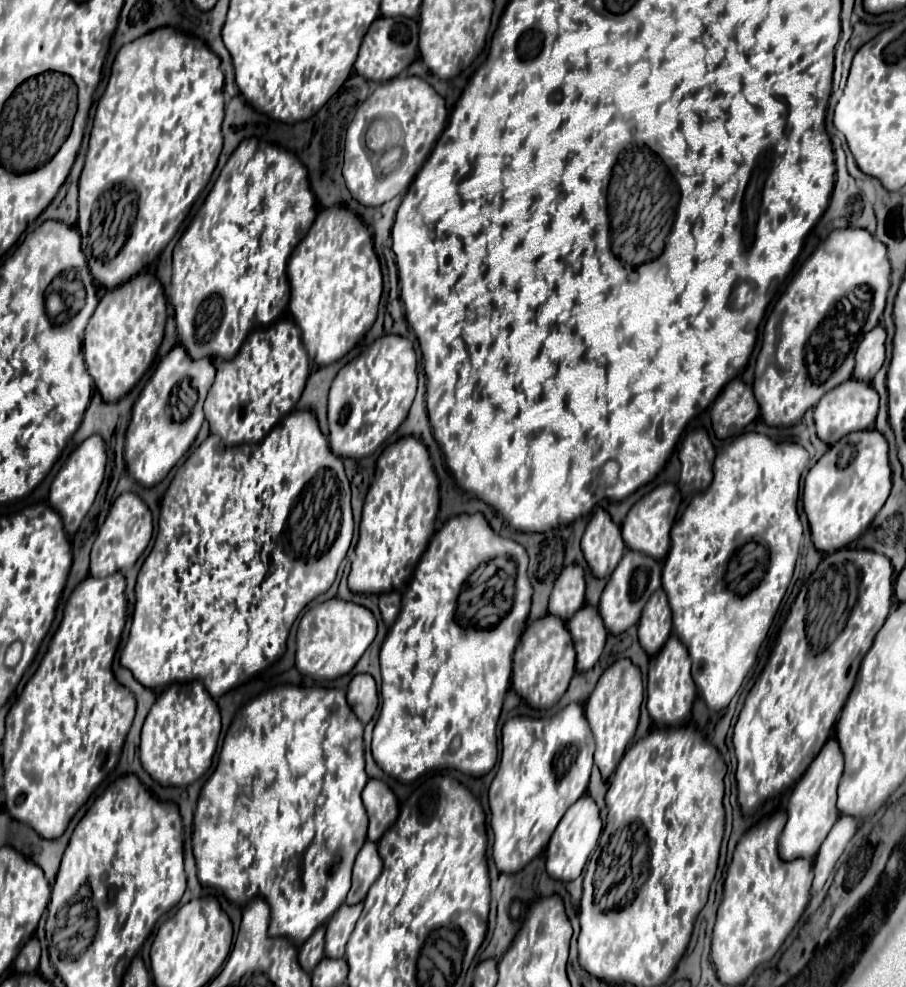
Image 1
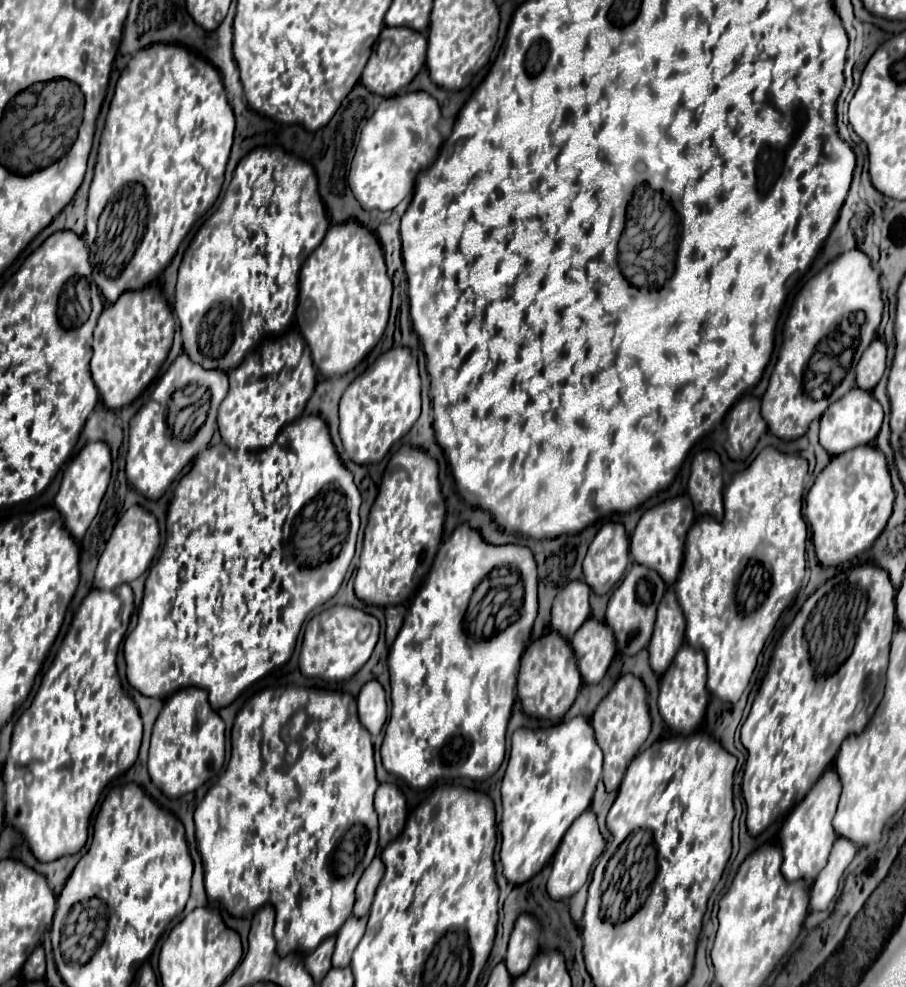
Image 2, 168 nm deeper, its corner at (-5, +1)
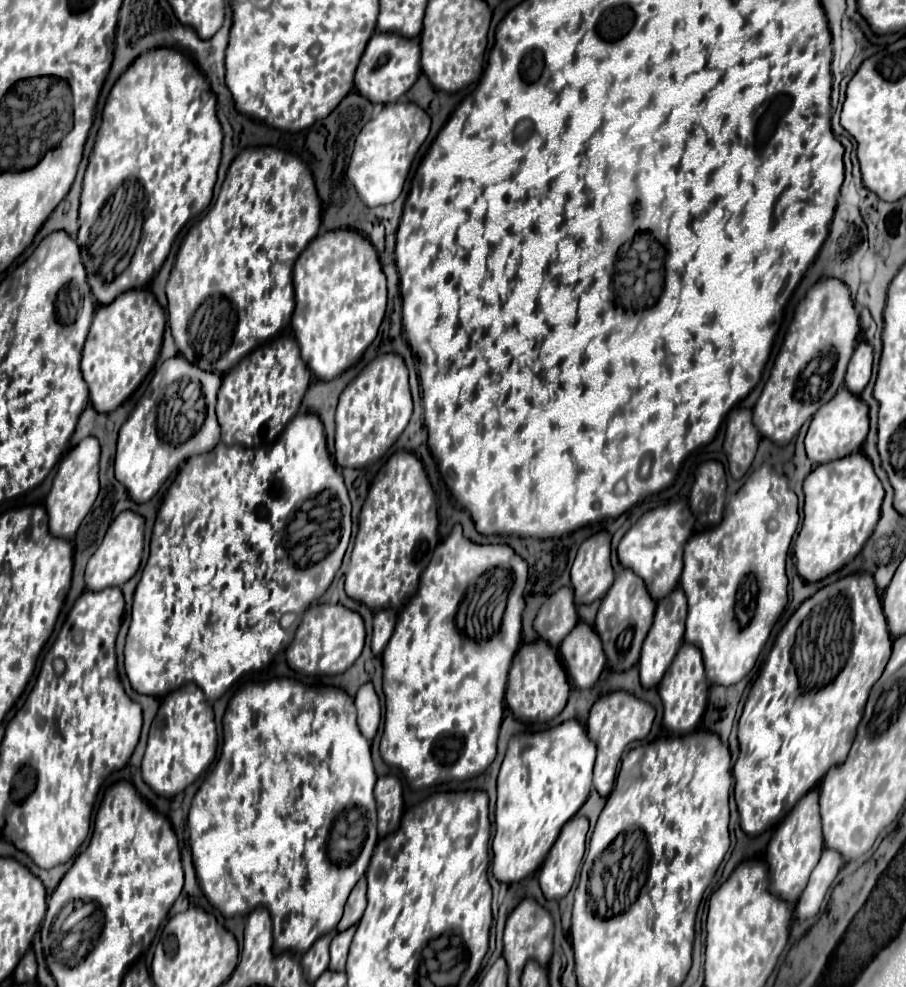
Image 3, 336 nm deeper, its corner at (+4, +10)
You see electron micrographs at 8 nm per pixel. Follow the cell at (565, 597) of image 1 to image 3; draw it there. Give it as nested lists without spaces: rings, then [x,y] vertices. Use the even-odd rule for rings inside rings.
[[[563,586],[555,594],[547,598],[547,602],[539,608],[535,618],[535,630],[539,638],[547,640],[553,648],[559,648],[563,636],[571,632],[571,628],[579,622],[573,588]]]

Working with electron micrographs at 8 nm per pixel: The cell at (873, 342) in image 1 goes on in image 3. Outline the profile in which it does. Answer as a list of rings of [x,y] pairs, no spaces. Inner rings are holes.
[[[859,342],[845,374],[845,386],[849,392],[857,396],[863,392],[871,376],[871,362],[873,362],[873,348],[867,342]]]

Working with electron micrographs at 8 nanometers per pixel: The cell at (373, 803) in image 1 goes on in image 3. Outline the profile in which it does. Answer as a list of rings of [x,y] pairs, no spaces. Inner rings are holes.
[[[383,776],[375,784],[375,800],[377,800],[377,830],[379,838],[395,832],[399,826],[399,818],[403,814],[403,798],[401,798],[401,782],[395,776]]]

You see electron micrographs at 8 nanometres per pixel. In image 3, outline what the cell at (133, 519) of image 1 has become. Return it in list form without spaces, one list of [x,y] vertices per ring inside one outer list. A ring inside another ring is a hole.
[[[133,510],[121,512],[111,522],[101,546],[89,558],[89,564],[85,570],[85,584],[89,590],[103,590],[109,586],[121,586],[137,572],[137,568],[141,564],[141,554],[143,554],[143,530],[145,530],[145,518]]]

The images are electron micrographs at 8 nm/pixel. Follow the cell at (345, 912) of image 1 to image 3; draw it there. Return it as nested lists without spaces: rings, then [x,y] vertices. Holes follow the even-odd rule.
[[[351,926],[343,932],[335,932],[331,946],[329,946],[329,954],[331,954],[329,968],[331,970],[345,970],[345,960],[347,960],[347,952],[349,952],[353,934],[355,934],[355,926]]]

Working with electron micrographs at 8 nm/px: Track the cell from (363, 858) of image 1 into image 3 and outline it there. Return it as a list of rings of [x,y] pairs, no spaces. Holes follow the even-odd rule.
[[[365,876],[355,884],[355,888],[351,890],[349,898],[347,898],[347,904],[345,904],[345,914],[339,922],[339,930],[345,930],[353,924],[357,924],[365,912],[365,906],[367,906],[367,898],[365,898],[365,888],[367,888],[367,880]]]

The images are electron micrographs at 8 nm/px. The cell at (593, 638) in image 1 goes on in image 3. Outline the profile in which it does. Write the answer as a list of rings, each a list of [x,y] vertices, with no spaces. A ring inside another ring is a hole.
[[[579,620],[579,624],[565,636],[559,654],[571,682],[577,688],[591,688],[605,666],[601,638],[595,628],[583,620]]]

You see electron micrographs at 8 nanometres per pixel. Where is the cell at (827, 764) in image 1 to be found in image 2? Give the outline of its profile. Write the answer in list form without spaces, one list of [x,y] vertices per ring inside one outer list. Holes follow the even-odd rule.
[[[828,769],[820,781],[810,789],[808,797],[800,805],[792,809],[788,819],[782,825],[780,831],[780,847],[782,847],[782,875],[786,881],[806,881],[806,885],[812,885],[812,881],[818,877],[818,873],[828,863],[830,849],[834,841],[838,839],[836,831],[832,829],[832,817],[836,813],[840,797],[840,779],[836,777],[834,769]]]

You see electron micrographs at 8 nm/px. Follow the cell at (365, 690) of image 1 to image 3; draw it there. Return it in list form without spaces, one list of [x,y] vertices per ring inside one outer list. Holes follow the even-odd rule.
[[[371,682],[363,684],[357,690],[355,708],[357,708],[357,724],[359,724],[361,734],[367,740],[373,740],[373,736],[377,734],[379,722],[381,722],[381,704],[379,704],[379,698],[377,698]]]

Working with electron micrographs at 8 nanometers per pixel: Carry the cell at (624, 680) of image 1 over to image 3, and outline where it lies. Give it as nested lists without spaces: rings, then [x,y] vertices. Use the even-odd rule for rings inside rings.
[[[625,690],[609,692],[609,694],[601,696],[591,706],[591,712],[589,712],[589,718],[587,718],[587,734],[597,744],[597,760],[595,760],[595,768],[593,768],[593,786],[603,798],[613,788],[615,774],[617,774],[617,764],[621,760],[623,750],[631,742],[643,740],[649,734],[653,718],[655,718],[653,706],[639,700],[639,698],[635,698],[633,694],[629,694]]]

